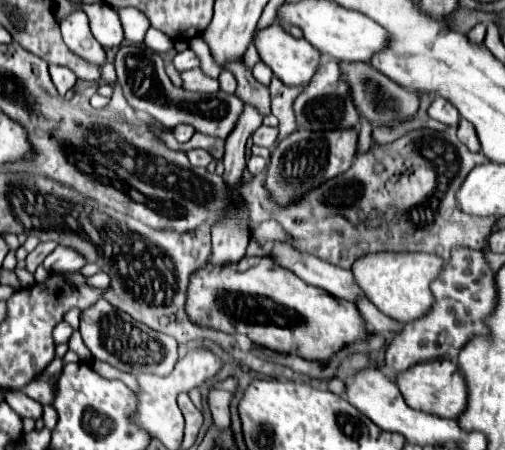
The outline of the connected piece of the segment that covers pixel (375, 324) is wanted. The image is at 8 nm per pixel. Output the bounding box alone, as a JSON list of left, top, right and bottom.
[354,299,400,335]

